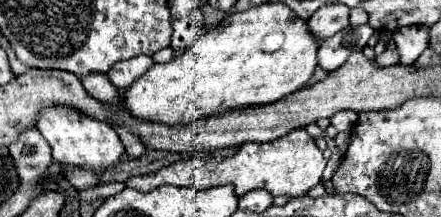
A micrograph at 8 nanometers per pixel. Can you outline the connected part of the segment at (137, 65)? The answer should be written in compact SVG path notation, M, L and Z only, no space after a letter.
M136 56L136 58L130 58L130 60L124 60L124 62L118 62L114 64L106 76L110 78L110 82L118 88L118 90L126 90L130 88L150 66L152 66L152 58L150 56Z

